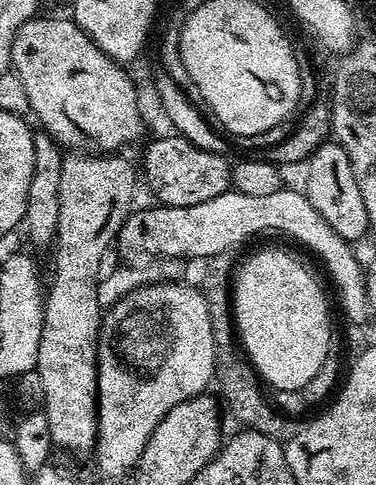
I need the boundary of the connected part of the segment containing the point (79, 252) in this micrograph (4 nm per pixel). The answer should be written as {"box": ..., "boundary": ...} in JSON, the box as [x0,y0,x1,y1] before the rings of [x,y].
{"box":[36,154,139,456],"boundary":[[[69,154],[65,156],[65,161],[63,162],[63,174],[61,175],[61,179],[59,181],[59,222],[57,223],[57,238],[55,241],[55,249],[57,248],[57,253],[53,256],[53,281],[48,281],[47,291],[43,296],[43,303],[45,305],[45,313],[43,314],[43,330],[39,334],[39,358],[37,359],[37,367],[36,371],[39,374],[39,378],[43,382],[43,411],[45,413],[45,417],[47,418],[47,426],[51,426],[51,438],[53,439],[54,445],[58,449],[62,448],[65,452],[74,452],[77,456],[85,456],[94,451],[97,446],[97,340],[99,339],[99,330],[101,329],[101,317],[103,315],[103,305],[101,303],[101,289],[99,287],[99,281],[102,279],[103,271],[101,272],[101,263],[105,260],[105,251],[108,248],[112,249],[114,247],[115,241],[117,239],[117,235],[119,234],[119,230],[125,225],[125,220],[130,216],[130,214],[134,211],[135,205],[133,205],[133,183],[139,180],[139,172],[135,167],[134,161],[133,164],[131,161],[125,157],[125,154]]]}

